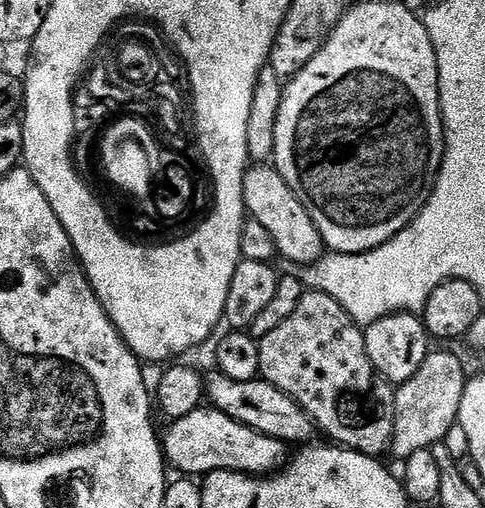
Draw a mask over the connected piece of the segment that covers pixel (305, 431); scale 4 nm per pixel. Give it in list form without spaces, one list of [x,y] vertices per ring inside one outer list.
[[[219,370],[213,371],[206,380],[206,400],[211,407],[222,414],[234,418],[237,422],[250,426],[256,432],[266,434],[275,440],[281,440],[286,446],[304,446],[314,433],[312,419],[304,413],[302,406],[294,402],[282,390],[278,390],[270,382],[262,378],[250,381],[235,381],[226,377]]]

